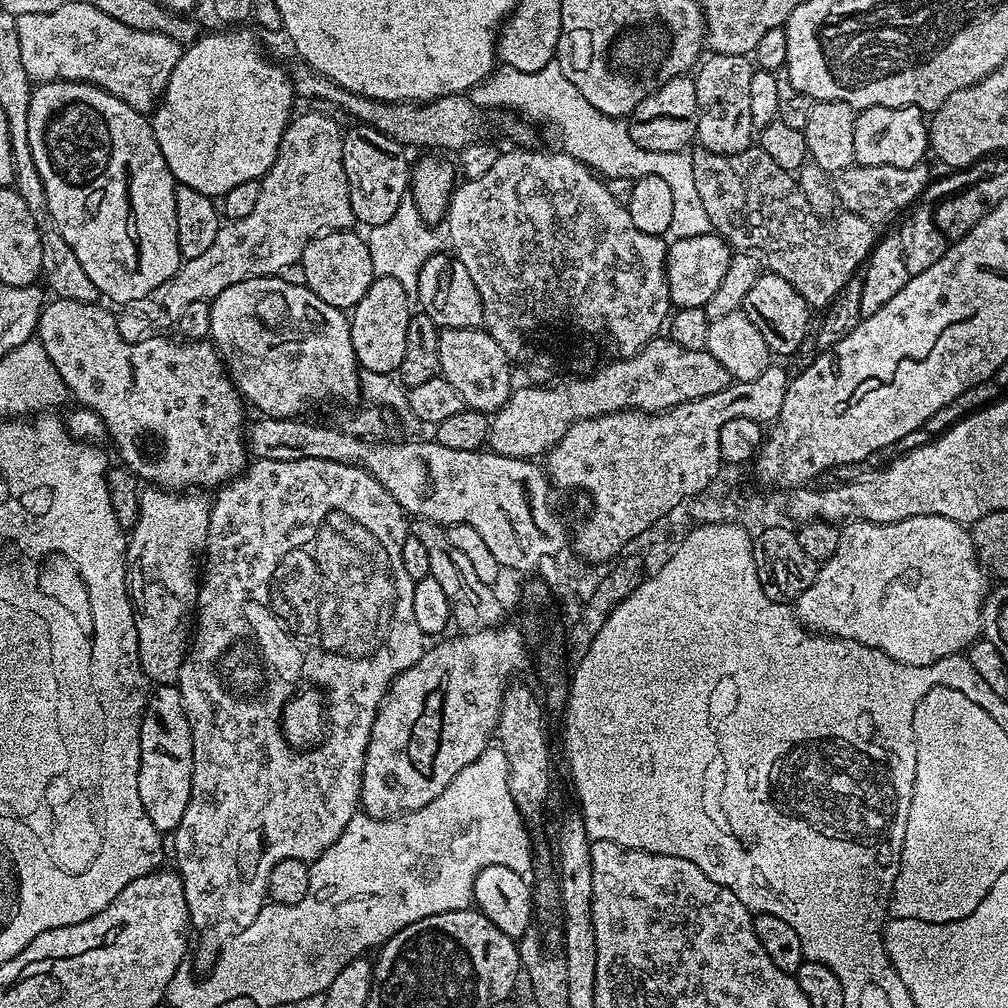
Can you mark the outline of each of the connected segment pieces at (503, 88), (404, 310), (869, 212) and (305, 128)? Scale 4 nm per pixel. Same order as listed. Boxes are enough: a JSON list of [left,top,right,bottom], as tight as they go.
[[468,60,712,238],[350,276,413,375],[834,162,928,226],[116,112,354,342]]

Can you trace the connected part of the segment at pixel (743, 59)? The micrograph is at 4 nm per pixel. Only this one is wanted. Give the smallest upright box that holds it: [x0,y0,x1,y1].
[694,54,754,154]

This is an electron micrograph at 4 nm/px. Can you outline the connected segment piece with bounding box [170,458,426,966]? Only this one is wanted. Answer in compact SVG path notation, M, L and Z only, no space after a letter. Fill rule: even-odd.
M302 458L294 462L278 462L277 460L257 460L253 459L248 467L244 469L240 475L229 480L215 493L216 501L213 499L210 504L208 513L208 547L206 555L202 561L202 579L200 581L200 593L196 599L196 614L194 617L194 635L190 641L188 657L182 662L182 670L180 671L180 679L178 687L180 689L180 697L182 698L182 706L186 710L186 718L192 727L192 797L186 806L186 814L182 814L182 822L177 826L174 835L171 837L172 846L170 848L176 851L175 867L182 878L182 886L184 887L184 897L186 898L186 906L188 907L188 919L191 927L200 935L200 944L204 948L200 948L196 952L196 960L205 966L211 965L215 961L219 951L233 940L238 934L242 934L242 930L246 930L246 926L250 926L250 922L254 922L254 918L258 918L258 914L264 909L264 905L268 900L268 879L270 878L270 870L274 870L274 866L278 862L282 862L286 858L298 858L299 860L307 860L309 862L317 860L324 851L330 846L334 846L336 839L340 837L342 832L346 830L346 826L350 822L350 818L354 818L360 808L360 787L362 786L362 774L364 773L364 763L366 762L366 750L370 746L370 730L374 726L374 718L380 709L380 703L384 701L384 696L388 693L388 687L396 681L398 674L402 674L406 670L410 670L410 666L414 666L414 662L418 662L418 658L422 658L422 654L426 650L426 637L422 630L418 630L418 622L414 618L414 586L416 581L410 578L410 574L406 574L406 570L402 567L402 542L410 534L410 524L406 519L406 513L403 508L398 506L398 502L394 502L394 498L382 486L382 482L378 482L364 468L359 468L353 464L343 464L342 462L326 462L322 458ZM374 578L384 578L390 584L392 590L392 600L390 600L390 614L388 614L388 622L386 622L386 630L382 634L382 638L378 640L378 644L374 648L370 648L368 652L344 652L344 650L336 650L334 646L328 648L328 642L320 642L318 644L302 644L306 642L306 638L314 640L314 632L320 632L320 622L322 622L322 610L330 608L330 606L344 606L344 598L348 592L354 592L356 586L360 584L368 584ZM301 685L315 686L323 693L323 699L326 701L326 731L318 744L313 747L306 747L303 750L292 747L287 740L284 739L284 732L281 728L281 716L283 710L292 699L293 690L299 689Z

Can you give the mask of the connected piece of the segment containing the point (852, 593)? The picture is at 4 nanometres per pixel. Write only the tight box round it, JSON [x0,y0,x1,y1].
[794,516,990,666]

